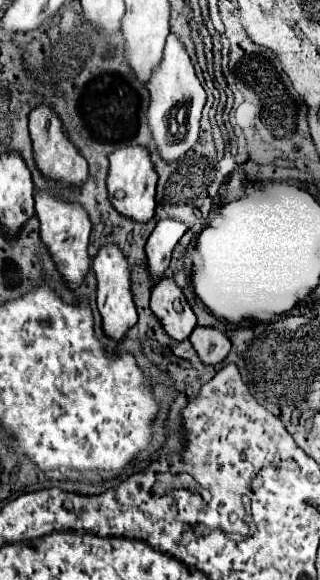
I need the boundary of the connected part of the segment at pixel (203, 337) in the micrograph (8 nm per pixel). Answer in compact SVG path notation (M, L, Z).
M197 326L191 332L189 342L193 344L199 358L205 364L219 364L221 360L225 360L225 356L231 350L229 338L221 330L213 328L213 326Z

